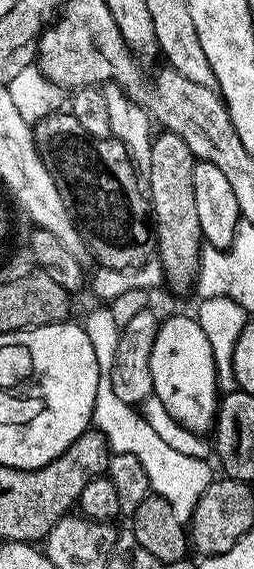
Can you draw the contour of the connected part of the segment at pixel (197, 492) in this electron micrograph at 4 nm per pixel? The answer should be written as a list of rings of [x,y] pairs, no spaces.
[[[102,307],[102,309],[90,312],[88,317],[83,319],[82,326],[90,339],[90,345],[94,348],[94,355],[99,365],[98,393],[92,410],[91,426],[104,434],[104,438],[108,440],[109,452],[130,454],[138,459],[149,479],[151,490],[173,507],[174,517],[180,523],[187,524],[192,518],[202,493],[206,493],[206,489],[212,484],[214,478],[212,463],[207,459],[188,457],[183,453],[178,453],[154,433],[154,430],[145,421],[143,414],[133,404],[118,401],[118,396],[114,394],[110,373],[113,372],[120,329],[114,322],[110,309]]]

